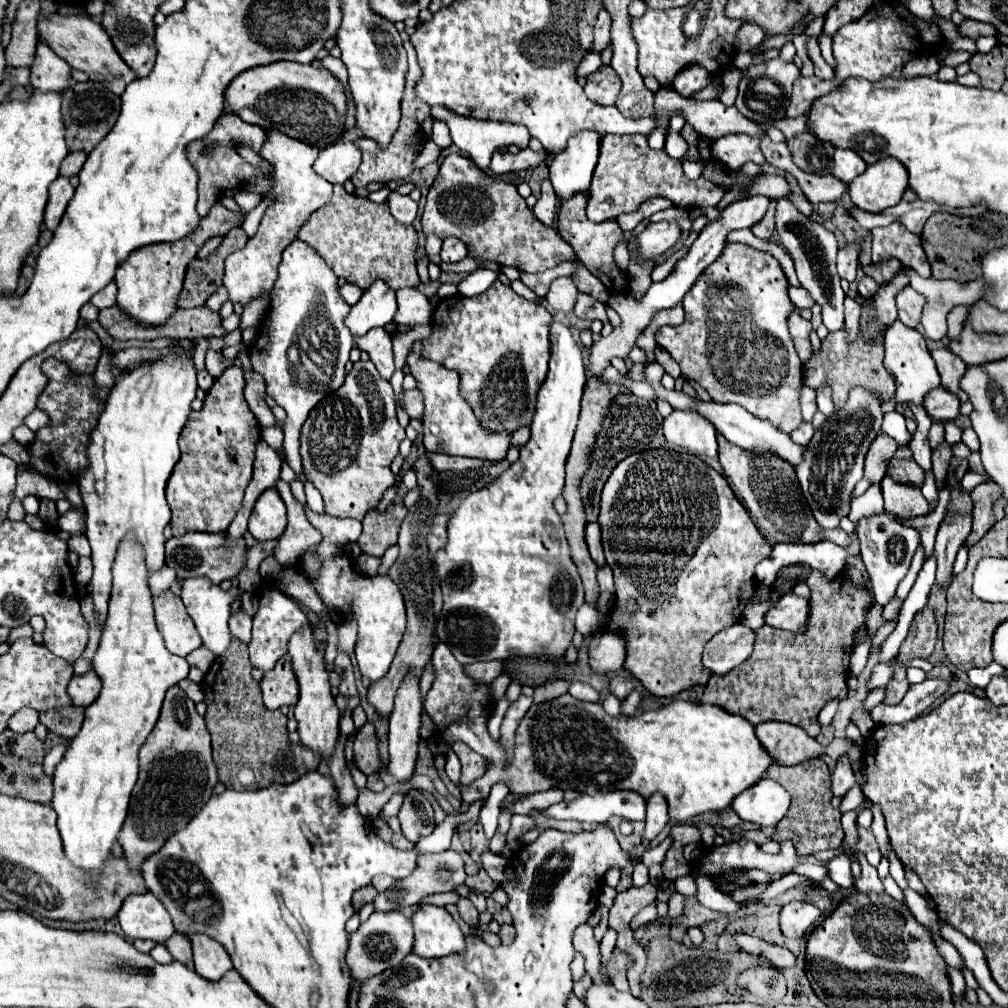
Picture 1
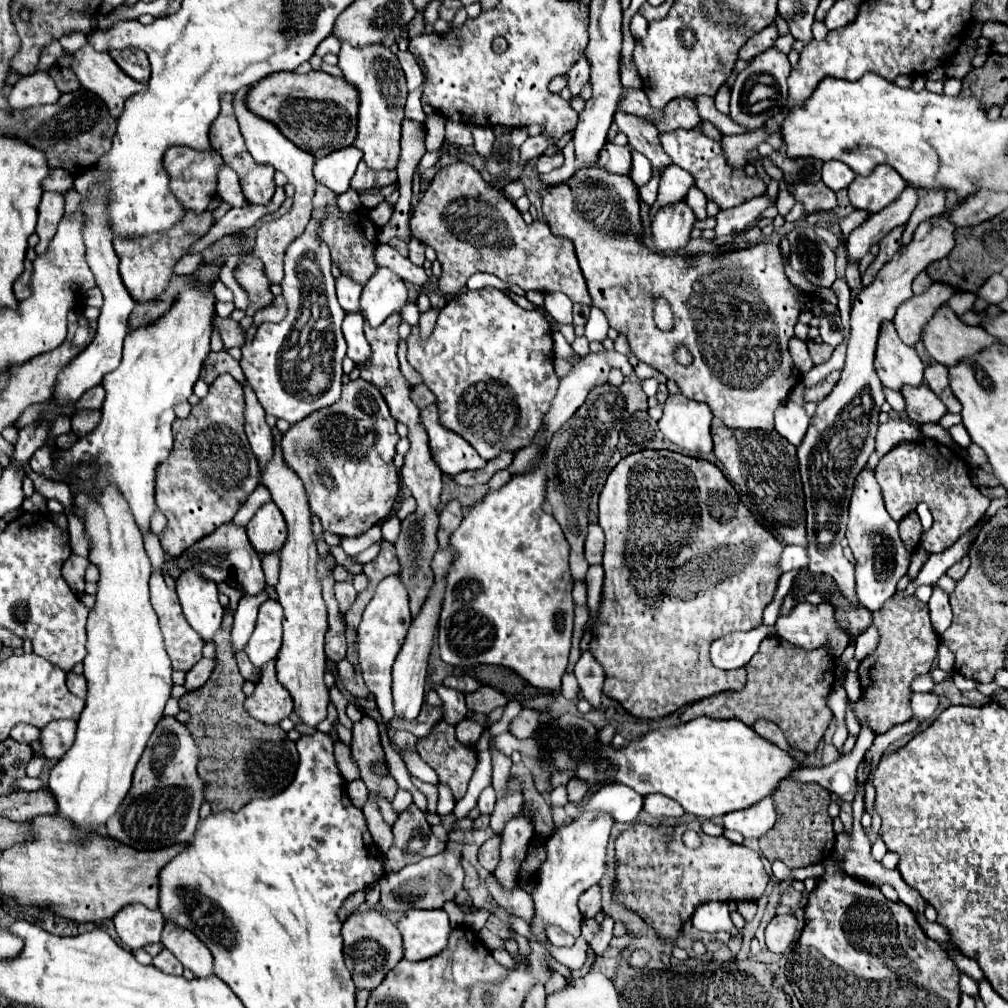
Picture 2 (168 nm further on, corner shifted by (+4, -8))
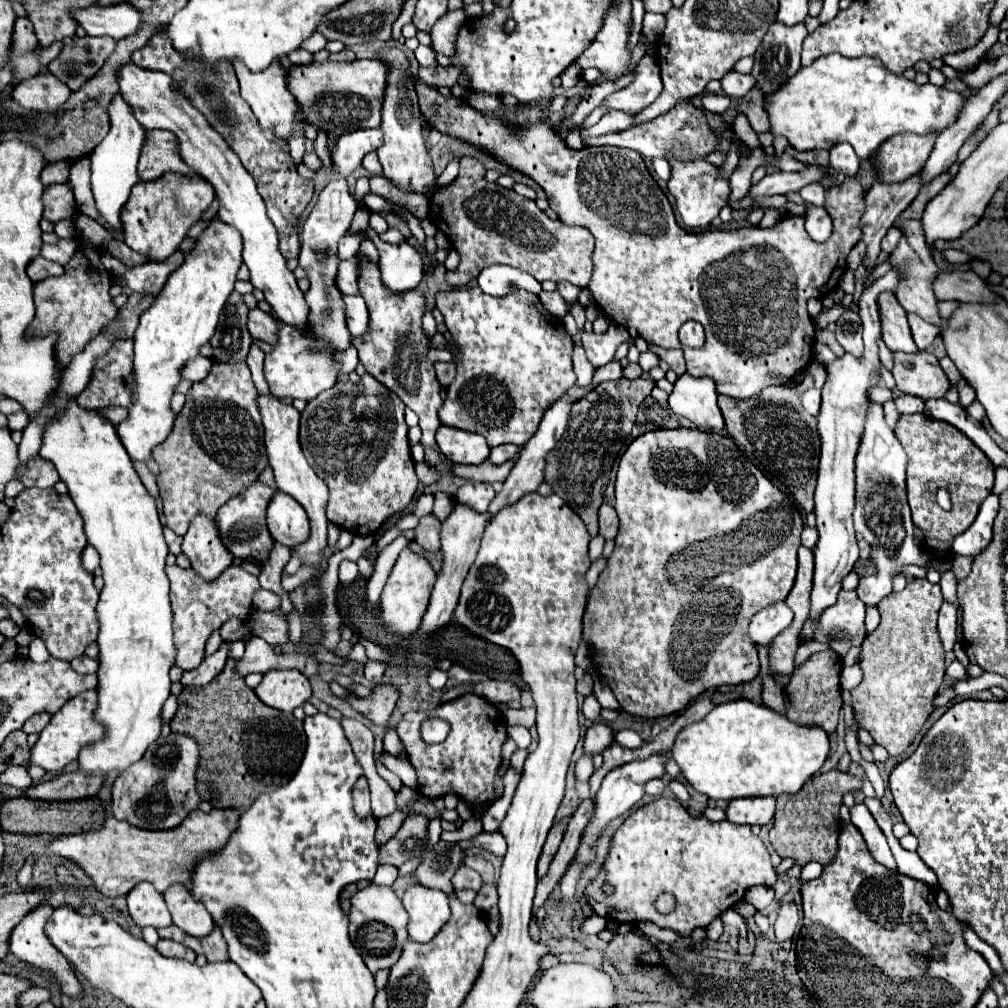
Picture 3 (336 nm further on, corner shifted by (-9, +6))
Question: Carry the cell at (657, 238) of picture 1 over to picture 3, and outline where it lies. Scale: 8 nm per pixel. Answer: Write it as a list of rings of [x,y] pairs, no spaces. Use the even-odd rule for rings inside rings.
[[[675,152],[667,154],[669,166],[671,166],[671,178],[667,182],[669,192],[675,196],[677,212],[681,216],[681,222],[687,230],[707,228],[709,222],[719,214],[719,210],[727,204],[729,198],[729,182],[719,176],[717,166],[711,166],[705,160],[681,160],[675,156]]]

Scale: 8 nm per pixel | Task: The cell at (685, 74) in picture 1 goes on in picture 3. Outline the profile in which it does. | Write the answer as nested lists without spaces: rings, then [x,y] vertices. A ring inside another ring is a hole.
[[[679,100],[667,114],[641,124],[641,126],[633,126],[629,130],[617,132],[617,134],[605,134],[599,138],[589,138],[585,140],[585,146],[619,146],[619,148],[629,148],[639,152],[641,156],[665,156],[667,150],[675,150],[675,154],[679,158],[705,158],[705,154],[715,150],[715,136],[711,134],[711,128],[707,124],[707,118],[703,114],[701,108],[693,106],[691,100]]]

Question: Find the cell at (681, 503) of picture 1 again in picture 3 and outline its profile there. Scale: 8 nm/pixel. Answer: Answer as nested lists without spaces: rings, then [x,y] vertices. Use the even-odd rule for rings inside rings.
[[[691,428],[677,430],[653,430],[635,438],[625,450],[619,472],[615,480],[615,510],[619,514],[621,526],[615,538],[615,550],[607,560],[607,568],[601,572],[597,586],[589,594],[585,618],[583,618],[583,640],[591,642],[593,656],[601,662],[603,674],[619,700],[621,708],[631,716],[653,718],[681,712],[693,698],[709,688],[717,688],[723,684],[745,684],[751,682],[759,674],[759,658],[755,644],[747,638],[747,626],[761,608],[785,600],[795,582],[797,572],[797,548],[801,546],[799,536],[803,530],[803,520],[797,506],[791,504],[787,496],[781,494],[755,464],[751,464],[731,438],[701,432]]]

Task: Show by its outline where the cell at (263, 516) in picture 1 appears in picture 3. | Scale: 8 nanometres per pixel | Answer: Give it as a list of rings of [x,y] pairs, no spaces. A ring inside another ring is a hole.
[[[277,492],[267,506],[267,526],[273,540],[289,548],[301,544],[309,534],[305,510],[283,492]]]

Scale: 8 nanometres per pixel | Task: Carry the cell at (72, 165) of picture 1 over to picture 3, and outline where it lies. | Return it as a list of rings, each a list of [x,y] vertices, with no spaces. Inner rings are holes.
[[[69,162],[47,164],[47,166],[43,168],[43,172],[41,172],[41,182],[43,182],[45,186],[49,186],[49,184],[63,184],[63,182],[67,182],[67,178],[69,178],[69,168],[71,168]]]

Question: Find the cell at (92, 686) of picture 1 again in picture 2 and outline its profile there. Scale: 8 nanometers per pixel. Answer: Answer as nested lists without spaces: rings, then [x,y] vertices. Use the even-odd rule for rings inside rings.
[[[68,672],[66,674],[66,684],[68,684],[68,690],[72,694],[76,694],[78,698],[86,698],[86,678],[84,676]]]

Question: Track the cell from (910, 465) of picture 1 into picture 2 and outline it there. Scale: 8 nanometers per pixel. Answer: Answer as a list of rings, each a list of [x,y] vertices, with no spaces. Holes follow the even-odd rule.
[[[928,438],[920,442],[900,442],[898,446],[894,446],[894,450],[880,458],[876,466],[876,480],[882,488],[886,510],[896,522],[914,512],[916,504],[928,504],[934,516],[934,526],[926,530],[920,540],[920,546],[928,554],[944,552],[946,548],[950,548],[968,528],[972,528],[984,516],[990,504],[990,498],[982,496],[980,490],[972,484],[966,460],[950,448]]]

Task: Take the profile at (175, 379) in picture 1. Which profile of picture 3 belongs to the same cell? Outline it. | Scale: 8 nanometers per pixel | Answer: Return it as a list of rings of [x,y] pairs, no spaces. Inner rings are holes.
[[[221,220],[209,224],[209,228],[197,238],[195,248],[185,254],[185,262],[169,276],[161,290],[163,294],[159,294],[151,308],[143,312],[133,334],[133,376],[127,382],[133,404],[127,408],[129,416],[117,424],[117,436],[133,462],[147,464],[153,456],[153,448],[159,442],[165,442],[171,434],[175,424],[171,398],[175,386],[183,380],[181,370],[191,358],[201,354],[201,346],[205,346],[215,334],[219,314],[233,292],[235,274],[241,262],[239,232]]]

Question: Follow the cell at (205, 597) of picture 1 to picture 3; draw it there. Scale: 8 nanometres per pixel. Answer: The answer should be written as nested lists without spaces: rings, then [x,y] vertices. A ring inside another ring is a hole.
[[[203,514],[195,516],[189,532],[183,536],[183,554],[191,560],[191,568],[205,580],[213,582],[233,562],[233,556],[221,544],[217,524]]]

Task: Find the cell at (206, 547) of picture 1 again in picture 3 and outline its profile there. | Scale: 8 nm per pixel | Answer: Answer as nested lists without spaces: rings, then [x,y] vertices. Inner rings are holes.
[[[255,482],[249,488],[245,488],[239,496],[231,498],[231,502],[227,502],[223,508],[219,508],[219,512],[215,516],[219,538],[223,544],[227,544],[227,550],[235,558],[243,558],[243,560],[255,558],[257,564],[261,564],[269,558],[269,552],[273,550],[273,538],[265,524],[265,508],[273,494],[275,492],[271,488],[267,488],[261,482]],[[225,534],[227,534],[227,542],[225,542]]]

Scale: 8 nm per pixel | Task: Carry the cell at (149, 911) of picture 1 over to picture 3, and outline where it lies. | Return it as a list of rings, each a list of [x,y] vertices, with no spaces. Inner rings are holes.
[[[149,882],[135,886],[135,890],[127,894],[127,904],[131,918],[139,928],[171,926],[171,914],[167,910],[167,904]]]

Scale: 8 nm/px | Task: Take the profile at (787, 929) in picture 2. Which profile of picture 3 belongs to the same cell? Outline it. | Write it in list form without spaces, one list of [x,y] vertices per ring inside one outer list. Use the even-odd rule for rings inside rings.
[[[781,904],[779,916],[775,920],[775,936],[777,940],[791,940],[799,922],[799,910],[795,904]]]

